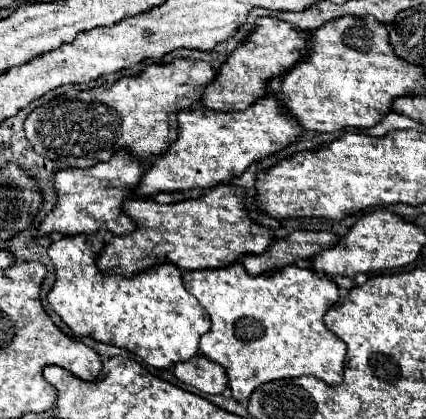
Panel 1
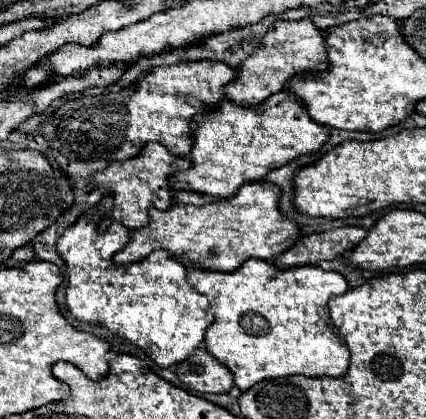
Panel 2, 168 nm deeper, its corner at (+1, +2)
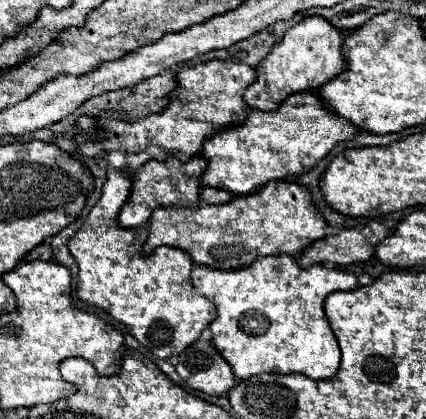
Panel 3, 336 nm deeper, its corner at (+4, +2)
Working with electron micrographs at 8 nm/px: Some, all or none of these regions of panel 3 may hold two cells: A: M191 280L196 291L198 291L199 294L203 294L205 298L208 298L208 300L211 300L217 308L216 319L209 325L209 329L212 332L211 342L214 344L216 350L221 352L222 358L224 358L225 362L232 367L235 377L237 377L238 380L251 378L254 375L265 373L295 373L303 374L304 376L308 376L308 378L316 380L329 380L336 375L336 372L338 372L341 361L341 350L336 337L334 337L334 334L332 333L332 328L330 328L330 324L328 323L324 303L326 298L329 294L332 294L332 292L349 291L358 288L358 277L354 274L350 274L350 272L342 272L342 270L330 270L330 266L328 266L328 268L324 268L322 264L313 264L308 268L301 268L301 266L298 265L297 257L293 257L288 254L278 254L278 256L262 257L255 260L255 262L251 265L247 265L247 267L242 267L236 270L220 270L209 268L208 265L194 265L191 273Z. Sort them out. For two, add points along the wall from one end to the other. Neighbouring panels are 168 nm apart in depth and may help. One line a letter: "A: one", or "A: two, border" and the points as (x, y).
A: one

